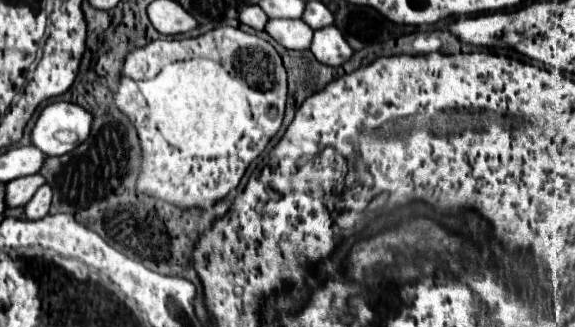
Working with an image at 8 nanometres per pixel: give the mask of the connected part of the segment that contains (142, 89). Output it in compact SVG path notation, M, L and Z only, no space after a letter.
M220 24L198 37L158 39L132 49L120 71L114 105L126 113L138 133L142 159L138 191L172 203L182 211L194 207L210 209L240 185L248 165L280 131L286 105L286 71L268 41Z

